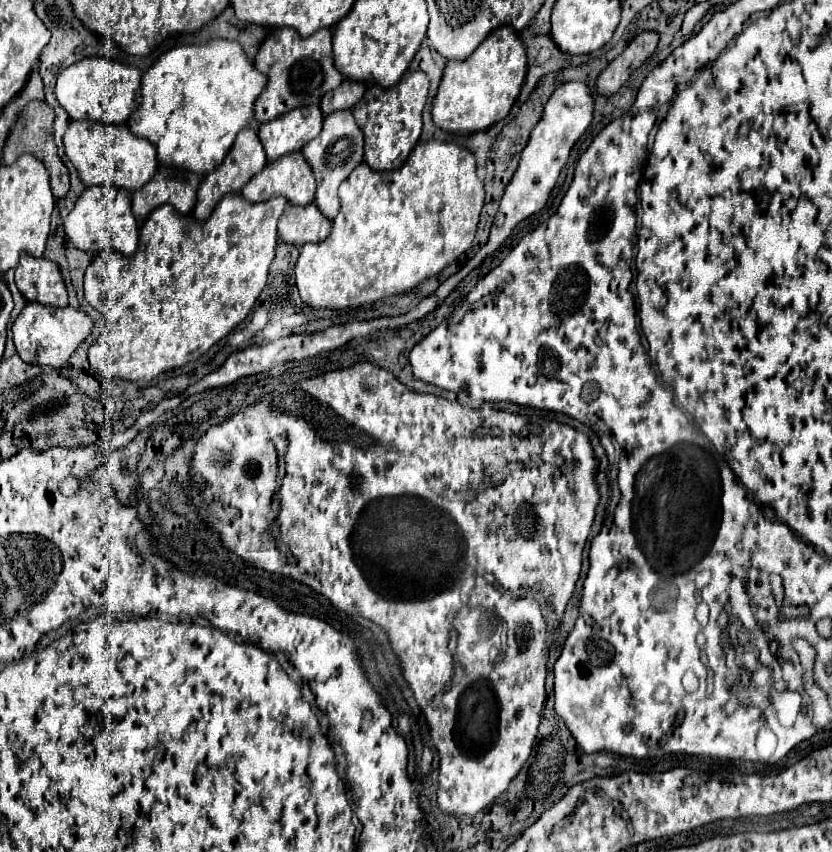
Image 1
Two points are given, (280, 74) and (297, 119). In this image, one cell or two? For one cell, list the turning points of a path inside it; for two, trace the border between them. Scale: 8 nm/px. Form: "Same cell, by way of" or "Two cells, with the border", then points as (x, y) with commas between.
Two cells, with the border (257, 126), (268, 123), (303, 105), (313, 104), (320, 106)

